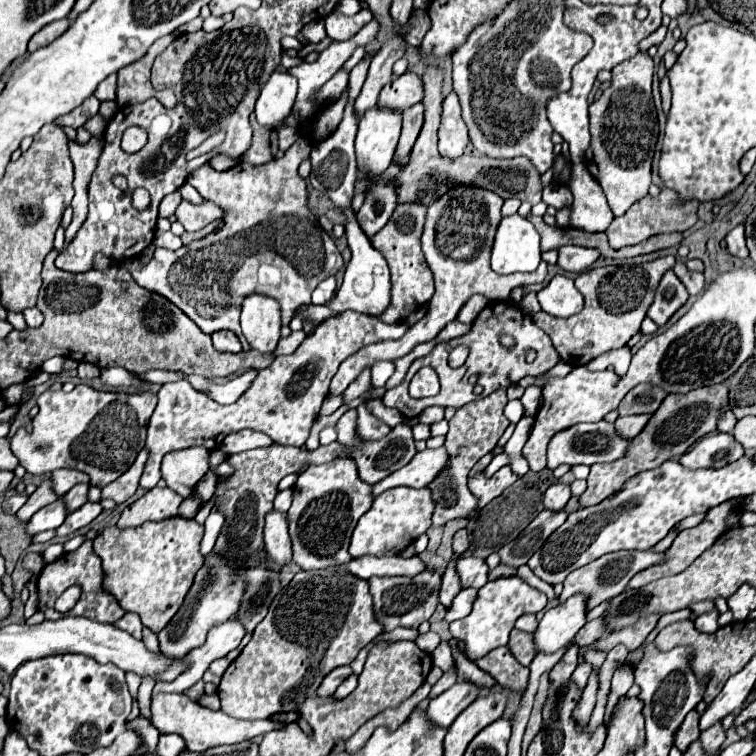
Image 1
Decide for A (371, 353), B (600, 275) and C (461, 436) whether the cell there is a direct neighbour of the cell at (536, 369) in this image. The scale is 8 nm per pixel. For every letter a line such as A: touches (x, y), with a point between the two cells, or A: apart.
A: touches (497, 300)
B: touches (547, 335)
C: touches (482, 397)

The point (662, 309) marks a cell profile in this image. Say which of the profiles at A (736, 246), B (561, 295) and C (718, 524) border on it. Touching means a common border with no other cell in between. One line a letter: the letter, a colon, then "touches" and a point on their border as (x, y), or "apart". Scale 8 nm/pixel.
A: apart
B: apart
C: apart

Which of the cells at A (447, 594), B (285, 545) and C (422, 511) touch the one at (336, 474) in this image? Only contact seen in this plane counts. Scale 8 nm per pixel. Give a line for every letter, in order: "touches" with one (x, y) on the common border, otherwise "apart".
A: apart
B: touches (289, 536)
C: touches (355, 526)

